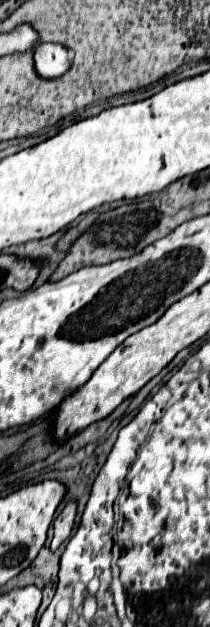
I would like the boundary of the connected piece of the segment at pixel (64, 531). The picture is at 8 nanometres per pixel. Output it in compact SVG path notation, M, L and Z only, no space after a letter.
M67 503L65 509L61 511L61 515L53 521L53 527L55 527L55 537L51 541L51 551L57 551L59 545L71 535L71 529L73 529L73 519L75 519L75 509L77 505L75 503Z

